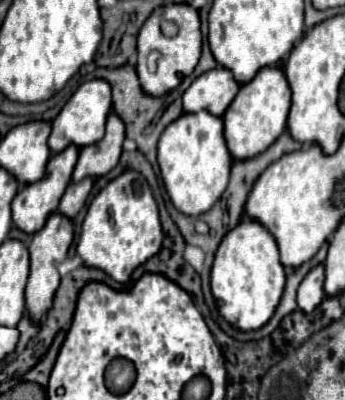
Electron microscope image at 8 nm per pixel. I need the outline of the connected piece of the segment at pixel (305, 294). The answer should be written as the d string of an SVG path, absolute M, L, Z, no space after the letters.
M317 264L315 268L309 270L309 274L303 278L303 282L297 290L297 304L303 312L315 310L319 306L319 302L325 298L323 282L325 282L325 266Z

